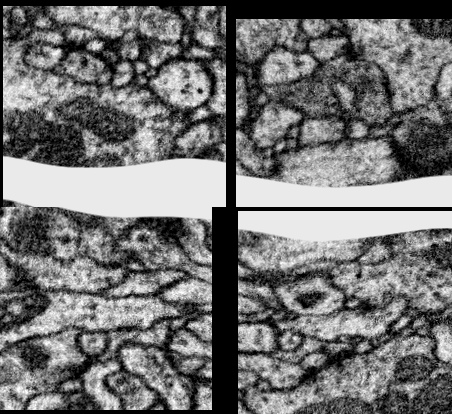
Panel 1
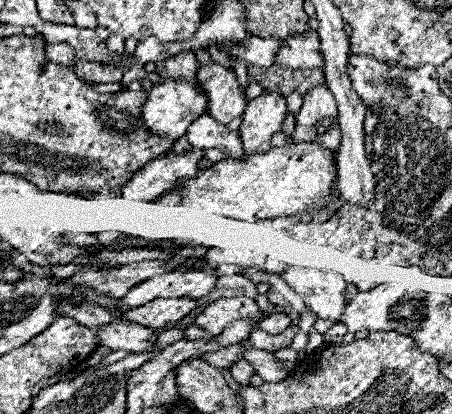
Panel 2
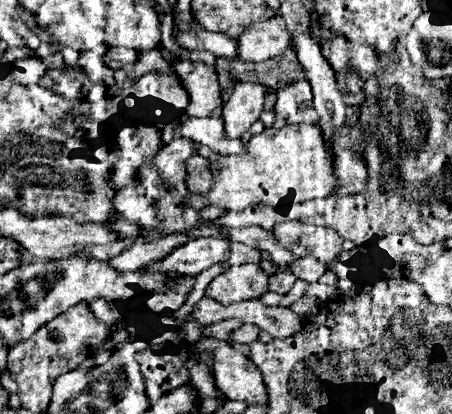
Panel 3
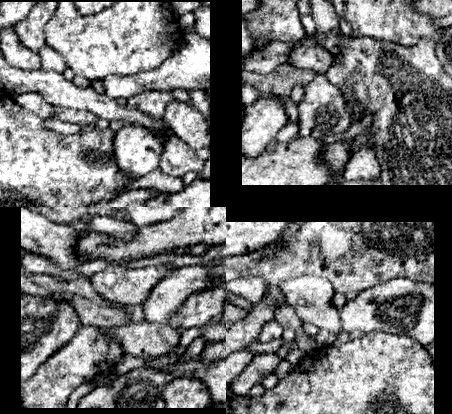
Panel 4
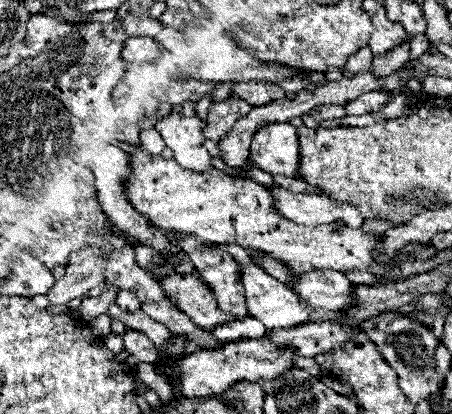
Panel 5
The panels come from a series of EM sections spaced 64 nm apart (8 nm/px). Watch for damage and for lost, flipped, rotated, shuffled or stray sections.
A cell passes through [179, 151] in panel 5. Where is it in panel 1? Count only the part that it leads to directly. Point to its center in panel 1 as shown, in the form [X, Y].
[272, 125]

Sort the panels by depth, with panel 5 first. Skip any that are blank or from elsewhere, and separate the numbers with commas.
5, 4, 2, 3, 1

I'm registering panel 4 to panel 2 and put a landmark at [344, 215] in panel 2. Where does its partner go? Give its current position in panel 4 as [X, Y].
[325, 241]

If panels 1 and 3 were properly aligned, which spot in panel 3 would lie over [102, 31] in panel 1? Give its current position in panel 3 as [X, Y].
[78, 42]

